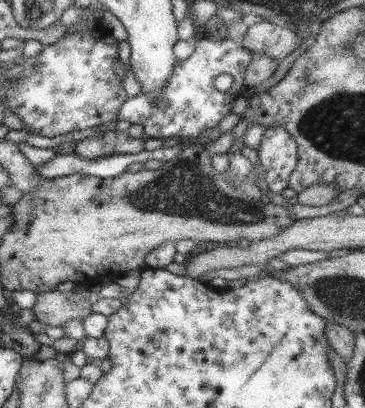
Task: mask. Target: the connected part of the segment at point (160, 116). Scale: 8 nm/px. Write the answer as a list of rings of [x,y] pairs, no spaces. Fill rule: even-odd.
[[[224,36],[221,41],[209,38],[192,41],[192,43],[193,52],[185,60],[177,60],[173,66],[169,83],[163,88],[162,109],[156,109],[156,105],[152,105],[152,99],[140,94],[131,99],[127,98],[117,111],[117,121],[143,126],[143,134],[139,138],[143,142],[151,138],[163,141],[177,136],[181,140],[189,136],[196,138],[201,131],[217,127],[220,120],[230,114],[229,109],[224,105],[228,96],[240,95],[241,90],[247,88],[243,84],[243,71],[253,58],[249,50]],[[220,73],[227,73],[232,77],[232,84],[225,92],[213,87],[213,78]]]

